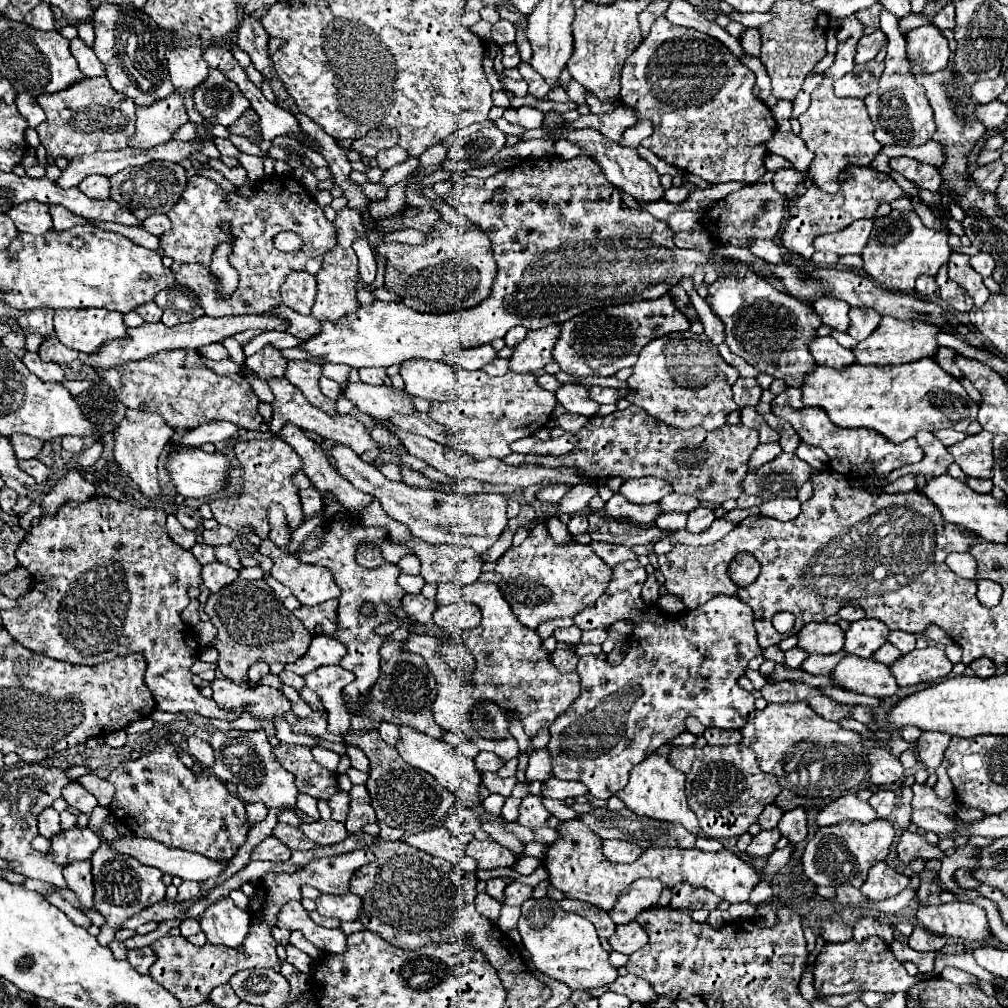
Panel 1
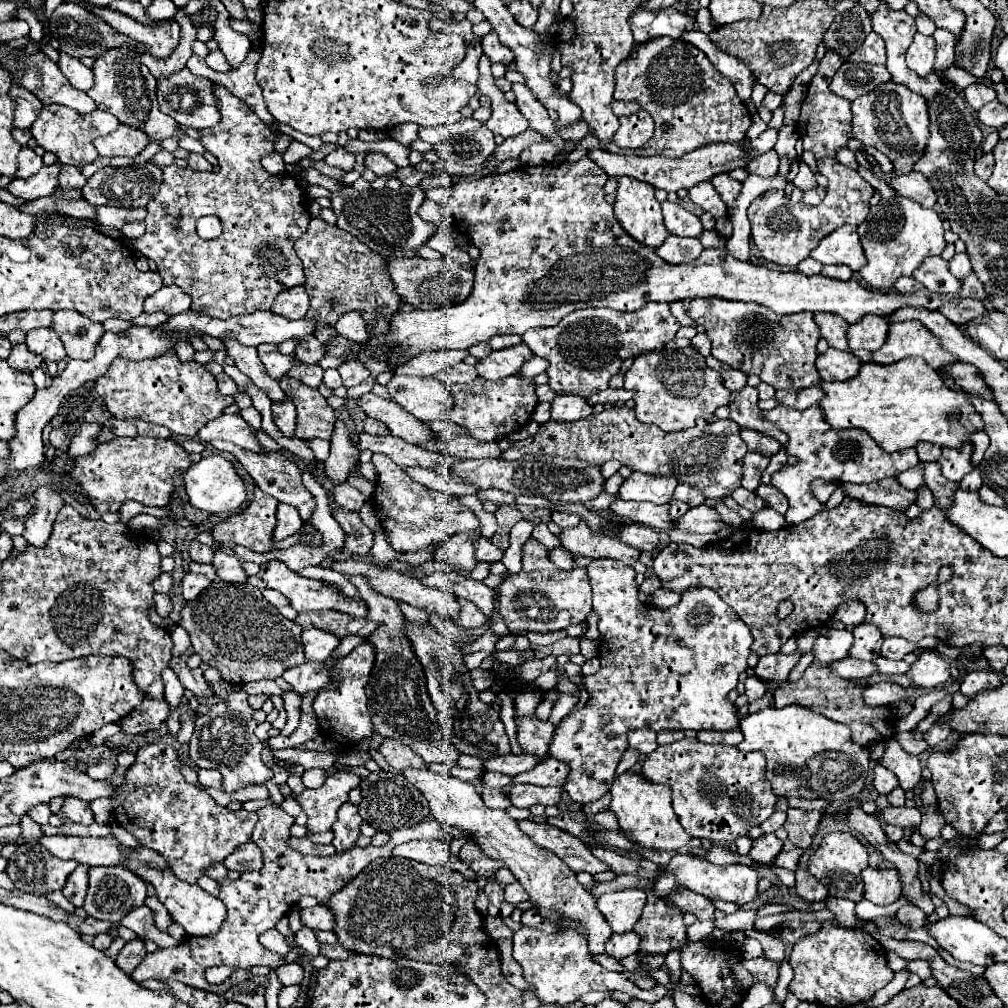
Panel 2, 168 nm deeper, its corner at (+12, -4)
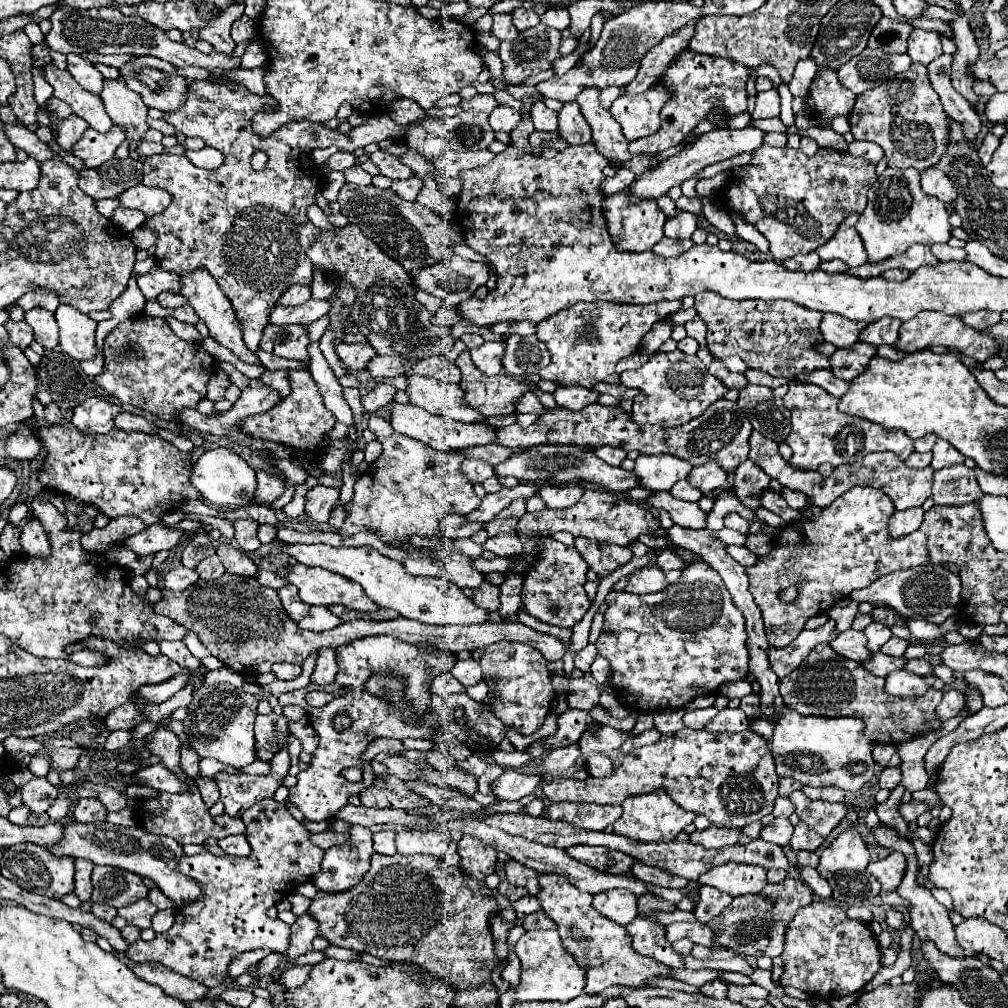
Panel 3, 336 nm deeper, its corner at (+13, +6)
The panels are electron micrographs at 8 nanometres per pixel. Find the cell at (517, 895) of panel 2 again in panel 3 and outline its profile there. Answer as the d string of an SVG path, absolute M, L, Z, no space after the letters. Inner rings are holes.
M509 860L505 864L505 876L511 884L515 886L523 886L527 888L527 892L531 896L535 896L535 892L539 890L539 884L537 884L537 872L533 872L531 868L525 868L521 862L517 860Z

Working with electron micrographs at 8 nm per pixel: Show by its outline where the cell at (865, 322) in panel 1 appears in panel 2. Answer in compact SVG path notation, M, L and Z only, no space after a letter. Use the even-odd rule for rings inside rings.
M880 316L862 318L858 324L850 326L850 330L848 330L850 350L866 348L866 350L874 352L874 350L882 348L882 344L886 342L888 326L890 324L886 322L886 318L880 318Z

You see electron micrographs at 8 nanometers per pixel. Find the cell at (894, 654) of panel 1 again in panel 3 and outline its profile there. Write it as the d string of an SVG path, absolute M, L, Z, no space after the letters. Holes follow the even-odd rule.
M905 660L903 670L913 672L913 674L919 674L919 676L925 676L925 674L931 672L931 666L929 666L927 660Z

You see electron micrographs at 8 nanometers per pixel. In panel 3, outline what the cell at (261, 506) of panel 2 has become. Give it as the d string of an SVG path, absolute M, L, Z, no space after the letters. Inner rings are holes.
M237 520L233 524L233 528L235 528L235 540L239 542L239 546L245 552L255 552L261 546L261 542L257 538L259 522L255 522L255 520Z

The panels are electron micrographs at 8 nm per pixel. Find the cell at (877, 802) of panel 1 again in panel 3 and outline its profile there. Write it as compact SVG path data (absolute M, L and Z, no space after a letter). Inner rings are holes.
M913 800L913 802L901 802L899 804L899 814L911 824L911 822L915 822L917 820L917 816L921 814L921 812L925 812L927 810L927 804L925 802L917 802L917 800Z

